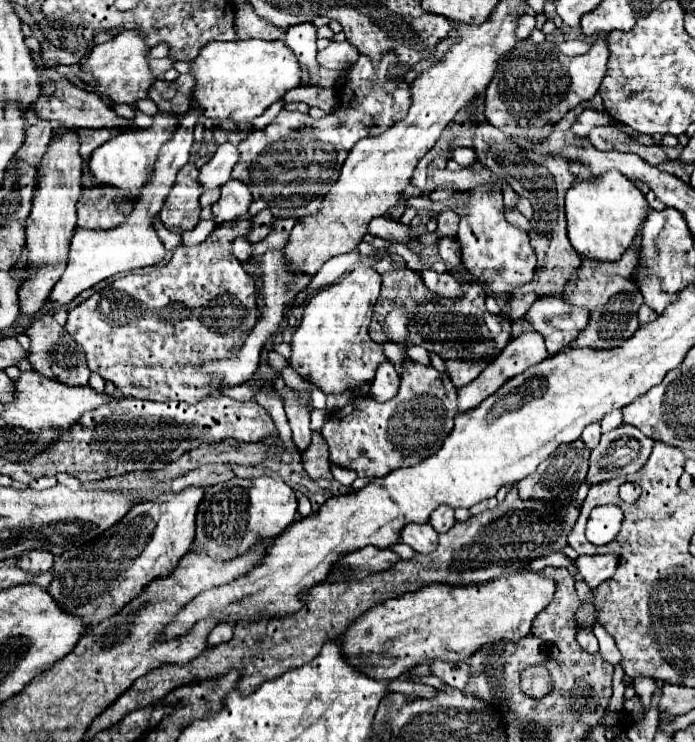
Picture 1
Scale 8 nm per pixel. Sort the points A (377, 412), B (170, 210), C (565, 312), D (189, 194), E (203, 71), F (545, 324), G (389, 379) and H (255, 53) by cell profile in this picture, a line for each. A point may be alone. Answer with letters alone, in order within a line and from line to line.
A
B D
C F
E H
G

